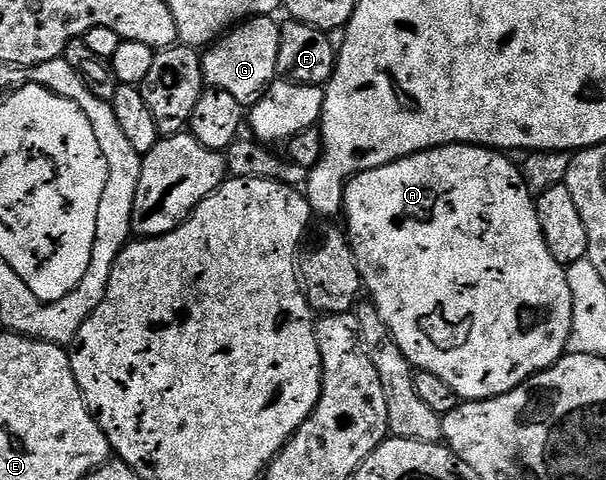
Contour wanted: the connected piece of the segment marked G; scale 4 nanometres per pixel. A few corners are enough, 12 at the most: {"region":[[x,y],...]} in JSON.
{"region":[[253,16],[201,55],[208,88],[248,110],[278,77],[280,24]]}

